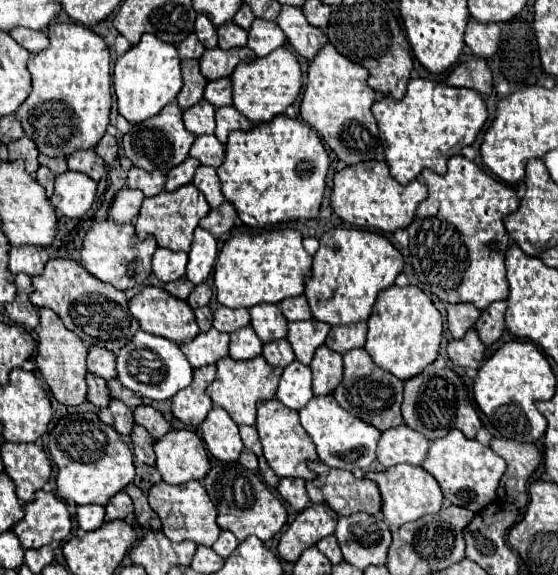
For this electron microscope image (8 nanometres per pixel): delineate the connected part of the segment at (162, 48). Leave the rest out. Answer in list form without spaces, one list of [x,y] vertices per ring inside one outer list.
[[[144,34],[138,44],[118,56],[114,64],[114,90],[118,112],[132,124],[156,116],[168,102],[176,98],[182,88],[180,58],[172,44],[158,40],[152,34]]]

